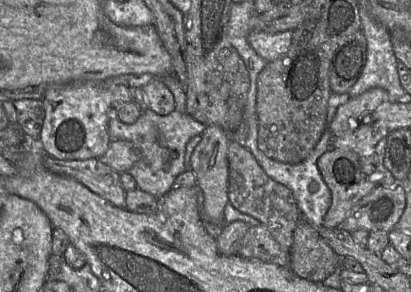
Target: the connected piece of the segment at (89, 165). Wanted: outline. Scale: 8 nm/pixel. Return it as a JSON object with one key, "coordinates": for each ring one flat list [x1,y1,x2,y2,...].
{"coordinates":[[45,156,44,165,50,172,75,179,112,205,125,208,127,191,120,183,120,173,99,158,59,160]]}

